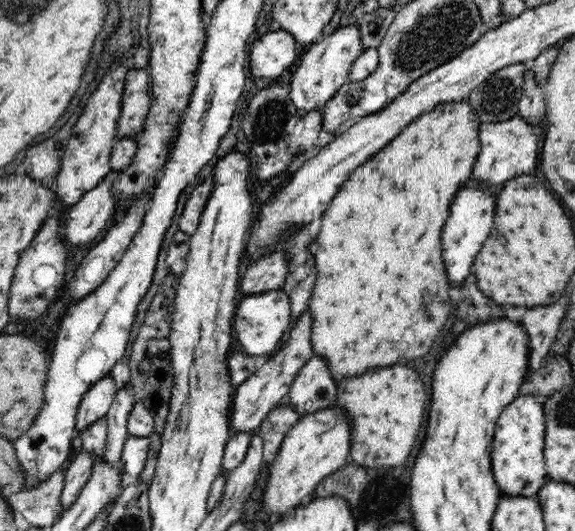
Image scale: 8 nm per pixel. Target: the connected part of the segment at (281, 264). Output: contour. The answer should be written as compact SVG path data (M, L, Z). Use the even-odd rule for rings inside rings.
M280 250L256 257L244 266L241 293L246 296L282 290L288 275L288 258Z

